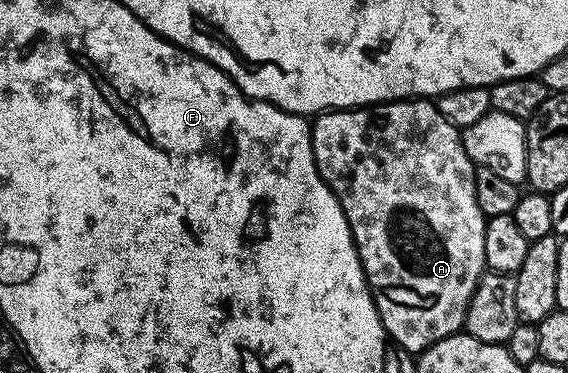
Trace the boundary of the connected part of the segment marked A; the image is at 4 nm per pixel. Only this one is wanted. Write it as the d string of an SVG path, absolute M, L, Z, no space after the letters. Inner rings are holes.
M427 98L388 100L386 104L368 104L366 108L328 110L318 113L310 121L310 126L313 158L317 162L317 170L323 181L329 186L331 193L337 198L337 202L349 222L349 230L352 238L355 239L355 248L359 251L359 261L363 267L367 285L371 287L371 297L377 306L379 317L385 326L388 337L404 353L418 354L429 346L456 335L463 328L463 323L467 317L467 307L473 298L473 290L487 268L485 262L485 226L488 222L488 217L484 216L481 206L477 206L477 190L473 190L473 178L477 166L469 158L469 154L465 154L460 129L455 128L449 122L445 122L441 110L437 110L435 103Z

